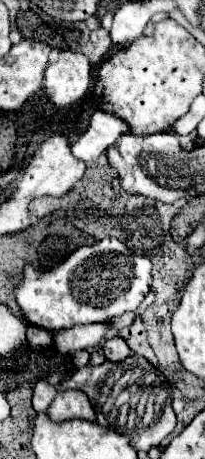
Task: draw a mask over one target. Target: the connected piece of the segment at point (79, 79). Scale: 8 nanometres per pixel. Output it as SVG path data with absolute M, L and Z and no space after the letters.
M60 51L58 61L44 73L46 95L56 107L70 107L82 101L90 85L90 61L78 51Z

